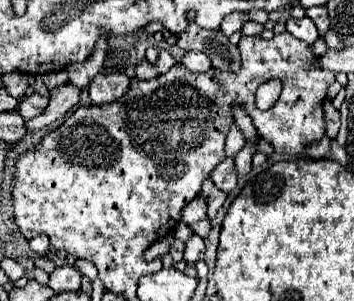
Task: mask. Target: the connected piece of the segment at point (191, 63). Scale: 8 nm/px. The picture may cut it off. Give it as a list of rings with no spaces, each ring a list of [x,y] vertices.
[[[186,52],[182,66],[186,66],[190,72],[208,72],[212,68],[210,58],[204,52]]]

